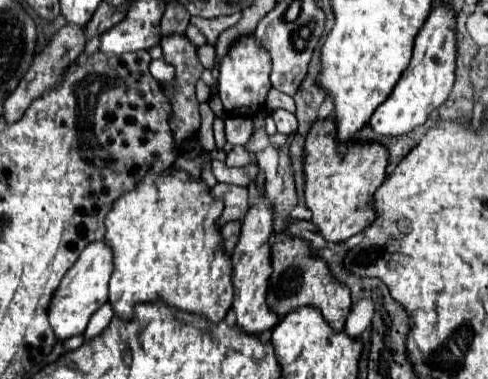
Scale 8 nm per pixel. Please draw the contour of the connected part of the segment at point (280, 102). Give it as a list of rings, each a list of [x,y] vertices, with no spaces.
[[[272,88],[272,90],[268,92],[266,106],[268,106],[270,110],[274,110],[274,108],[284,108],[284,110],[290,110],[290,112],[294,112],[294,100],[292,100],[290,96],[286,96],[286,94],[278,92],[276,88]]]

